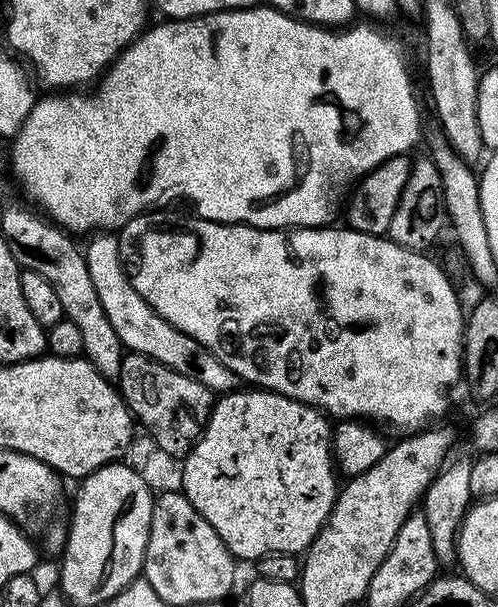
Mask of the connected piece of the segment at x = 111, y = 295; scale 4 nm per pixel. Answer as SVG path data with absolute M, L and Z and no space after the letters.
M98 232L90 240L91 242L85 243L84 246L88 272L92 275L96 296L100 296L100 305L104 307L104 312L108 316L108 324L112 324L116 336L120 336L123 347L131 354L142 354L180 372L180 376L188 376L204 384L204 388L208 388L215 396L229 394L230 391L239 389L238 374L232 372L232 368L228 368L224 360L217 358L208 348L204 348L200 340L168 324L168 320L164 320L164 316L155 312L152 304L148 304L148 300L144 300L144 296L140 296L136 288L132 288L122 267L117 237L110 232Z

